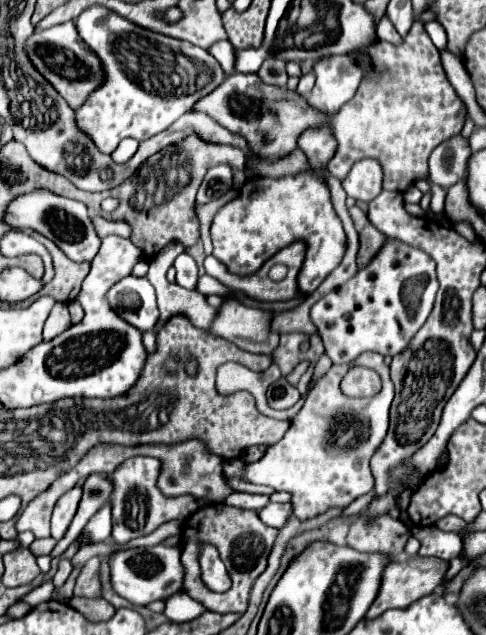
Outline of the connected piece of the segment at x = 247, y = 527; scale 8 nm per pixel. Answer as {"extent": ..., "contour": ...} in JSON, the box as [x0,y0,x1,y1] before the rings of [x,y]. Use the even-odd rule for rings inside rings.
{"extent":[182,504,278,614],"contour":[[[210,504],[206,508],[200,508],[184,522],[184,550],[182,550],[182,564],[184,564],[184,582],[182,590],[188,592],[196,602],[200,602],[206,610],[228,614],[238,612],[244,614],[248,606],[248,592],[254,584],[254,580],[266,570],[266,558],[272,550],[272,544],[278,536],[276,528],[270,528],[260,522],[256,512],[252,510],[240,510],[240,508],[224,508],[224,504]],[[198,540],[216,544],[222,560],[226,560],[228,574],[232,578],[232,588],[224,594],[214,594],[204,586],[198,574]]]}

